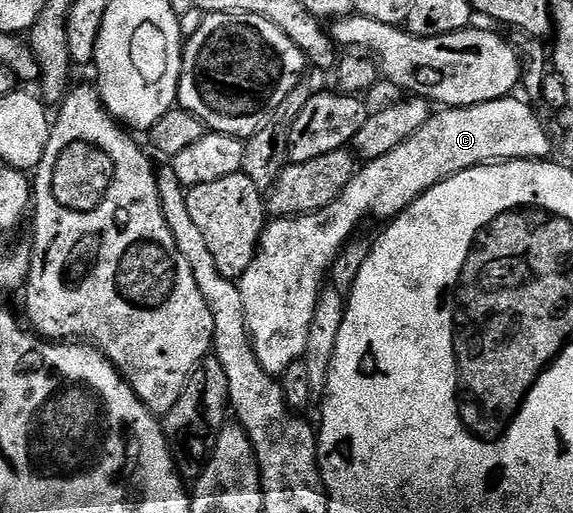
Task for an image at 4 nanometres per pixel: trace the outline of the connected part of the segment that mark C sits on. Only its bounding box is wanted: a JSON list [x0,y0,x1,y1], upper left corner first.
[237,98,550,377]

